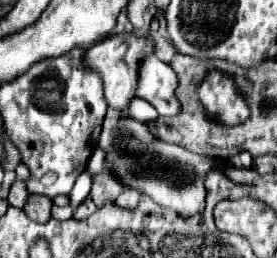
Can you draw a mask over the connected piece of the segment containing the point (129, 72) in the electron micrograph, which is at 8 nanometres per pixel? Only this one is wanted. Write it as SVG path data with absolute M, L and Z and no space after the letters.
M133 32L111 34L87 50L83 66L85 66L85 70L91 70L101 76L103 88L105 88L105 102L109 108L123 110L129 104L129 100L133 98L135 88L137 88L137 64L143 56L149 56L151 50L153 50L153 44L151 44L149 36L139 36Z

